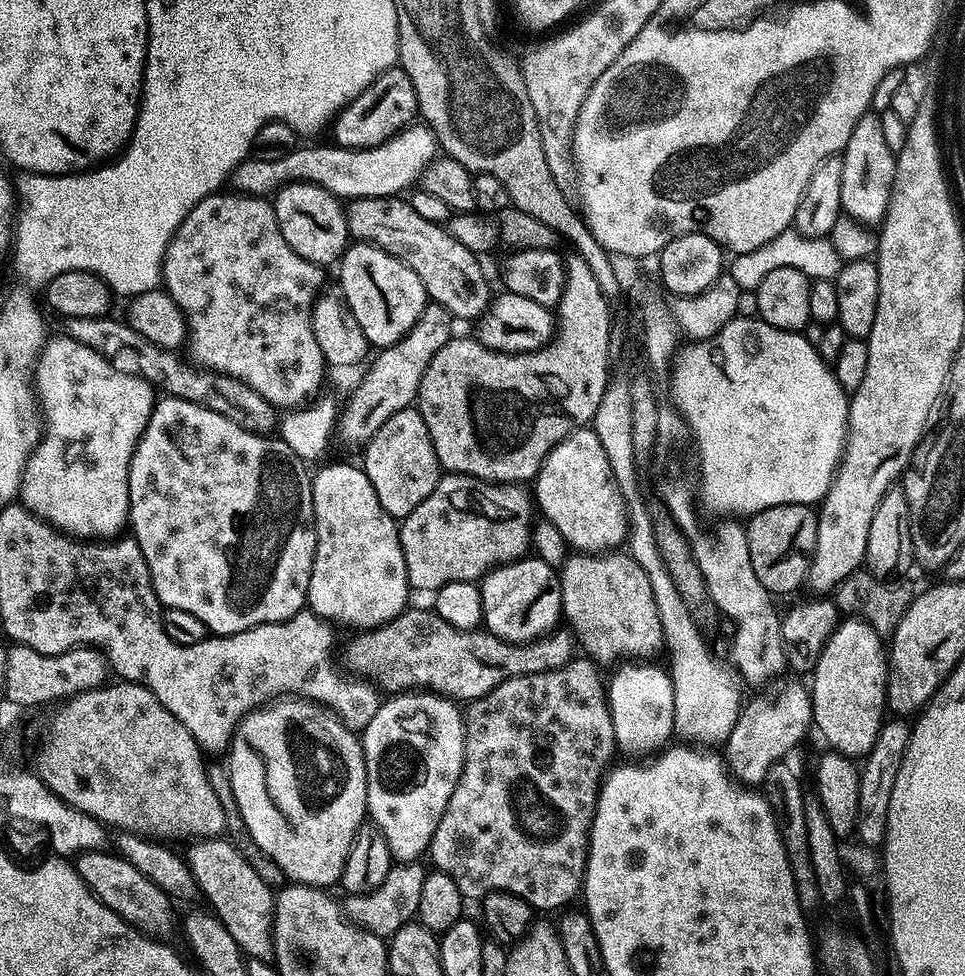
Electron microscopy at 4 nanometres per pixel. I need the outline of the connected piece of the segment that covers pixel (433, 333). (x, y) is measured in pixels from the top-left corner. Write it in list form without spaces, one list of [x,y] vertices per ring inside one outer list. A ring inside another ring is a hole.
[[[429,303],[414,322],[412,329],[402,339],[388,348],[379,349],[374,359],[367,365],[368,373],[360,380],[360,385],[352,392],[352,397],[338,412],[338,434],[344,444],[367,445],[372,435],[398,410],[409,407],[417,399],[422,382],[422,374],[426,374],[426,366],[430,366],[430,358],[442,350],[450,339],[448,333],[450,317],[448,311],[440,304]]]

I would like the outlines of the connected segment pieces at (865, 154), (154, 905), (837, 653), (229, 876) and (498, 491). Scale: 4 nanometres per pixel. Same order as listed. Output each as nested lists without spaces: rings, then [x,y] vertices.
[[[865,114],[860,119],[858,126],[854,126],[842,155],[844,161],[842,162],[841,209],[865,226],[879,225],[888,209],[888,199],[892,193],[892,183],[896,173],[896,156],[890,150],[890,146],[886,146],[879,115]]]
[[[108,850],[99,852],[81,852],[75,857],[76,872],[91,888],[92,892],[104,903],[107,908],[114,910],[126,923],[133,928],[139,928],[146,936],[153,938],[168,938],[172,927],[177,927],[178,916],[172,913],[173,901],[154,882],[142,874],[119,854],[111,856]]]
[[[844,618],[837,623],[832,637],[826,642],[822,654],[816,660],[811,673],[810,695],[812,698],[812,723],[815,731],[824,735],[827,747],[844,756],[863,758],[880,733],[880,727],[886,722],[886,701],[888,698],[888,658],[886,644],[879,634],[864,620]]]
[[[227,839],[199,841],[191,848],[186,859],[196,880],[196,887],[202,896],[206,896],[211,904],[209,907],[226,926],[226,930],[230,931],[241,952],[251,959],[271,959],[275,916],[273,889],[261,880]]]
[[[463,474],[441,475],[432,493],[418,506],[414,506],[414,510],[410,510],[408,516],[403,517],[399,521],[402,554],[406,558],[406,574],[408,575],[409,585],[415,591],[417,588],[420,592],[432,594],[435,593],[437,588],[446,586],[450,582],[462,582],[463,580],[479,581],[484,573],[491,572],[493,568],[499,568],[502,564],[511,564],[512,561],[521,559],[529,551],[532,542],[532,526],[534,523],[534,515],[532,516],[532,508],[534,512],[533,497],[529,493],[527,496],[522,489],[523,487],[520,484],[494,484],[487,480],[480,480],[476,476],[466,476]]]

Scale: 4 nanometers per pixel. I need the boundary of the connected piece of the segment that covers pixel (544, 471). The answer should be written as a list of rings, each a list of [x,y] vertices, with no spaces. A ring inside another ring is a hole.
[[[591,427],[577,428],[575,432],[552,447],[550,454],[544,459],[543,466],[540,467],[534,487],[536,487],[534,500],[539,511],[540,508],[544,511],[541,512],[543,519],[558,526],[558,531],[562,534],[562,538],[566,538],[569,549],[580,554],[607,554],[619,549],[627,541],[629,526],[627,502],[624,501],[618,482],[615,481],[602,442]]]

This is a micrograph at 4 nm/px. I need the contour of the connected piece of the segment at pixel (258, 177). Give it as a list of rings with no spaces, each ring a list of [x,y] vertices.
[[[420,122],[413,123],[373,148],[341,148],[329,144],[312,144],[309,148],[298,146],[286,154],[286,158],[244,160],[232,172],[231,187],[236,187],[233,189],[237,193],[261,198],[271,197],[287,184],[316,184],[332,196],[348,200],[367,196],[400,196],[417,183],[425,165],[438,156],[436,135]]]

